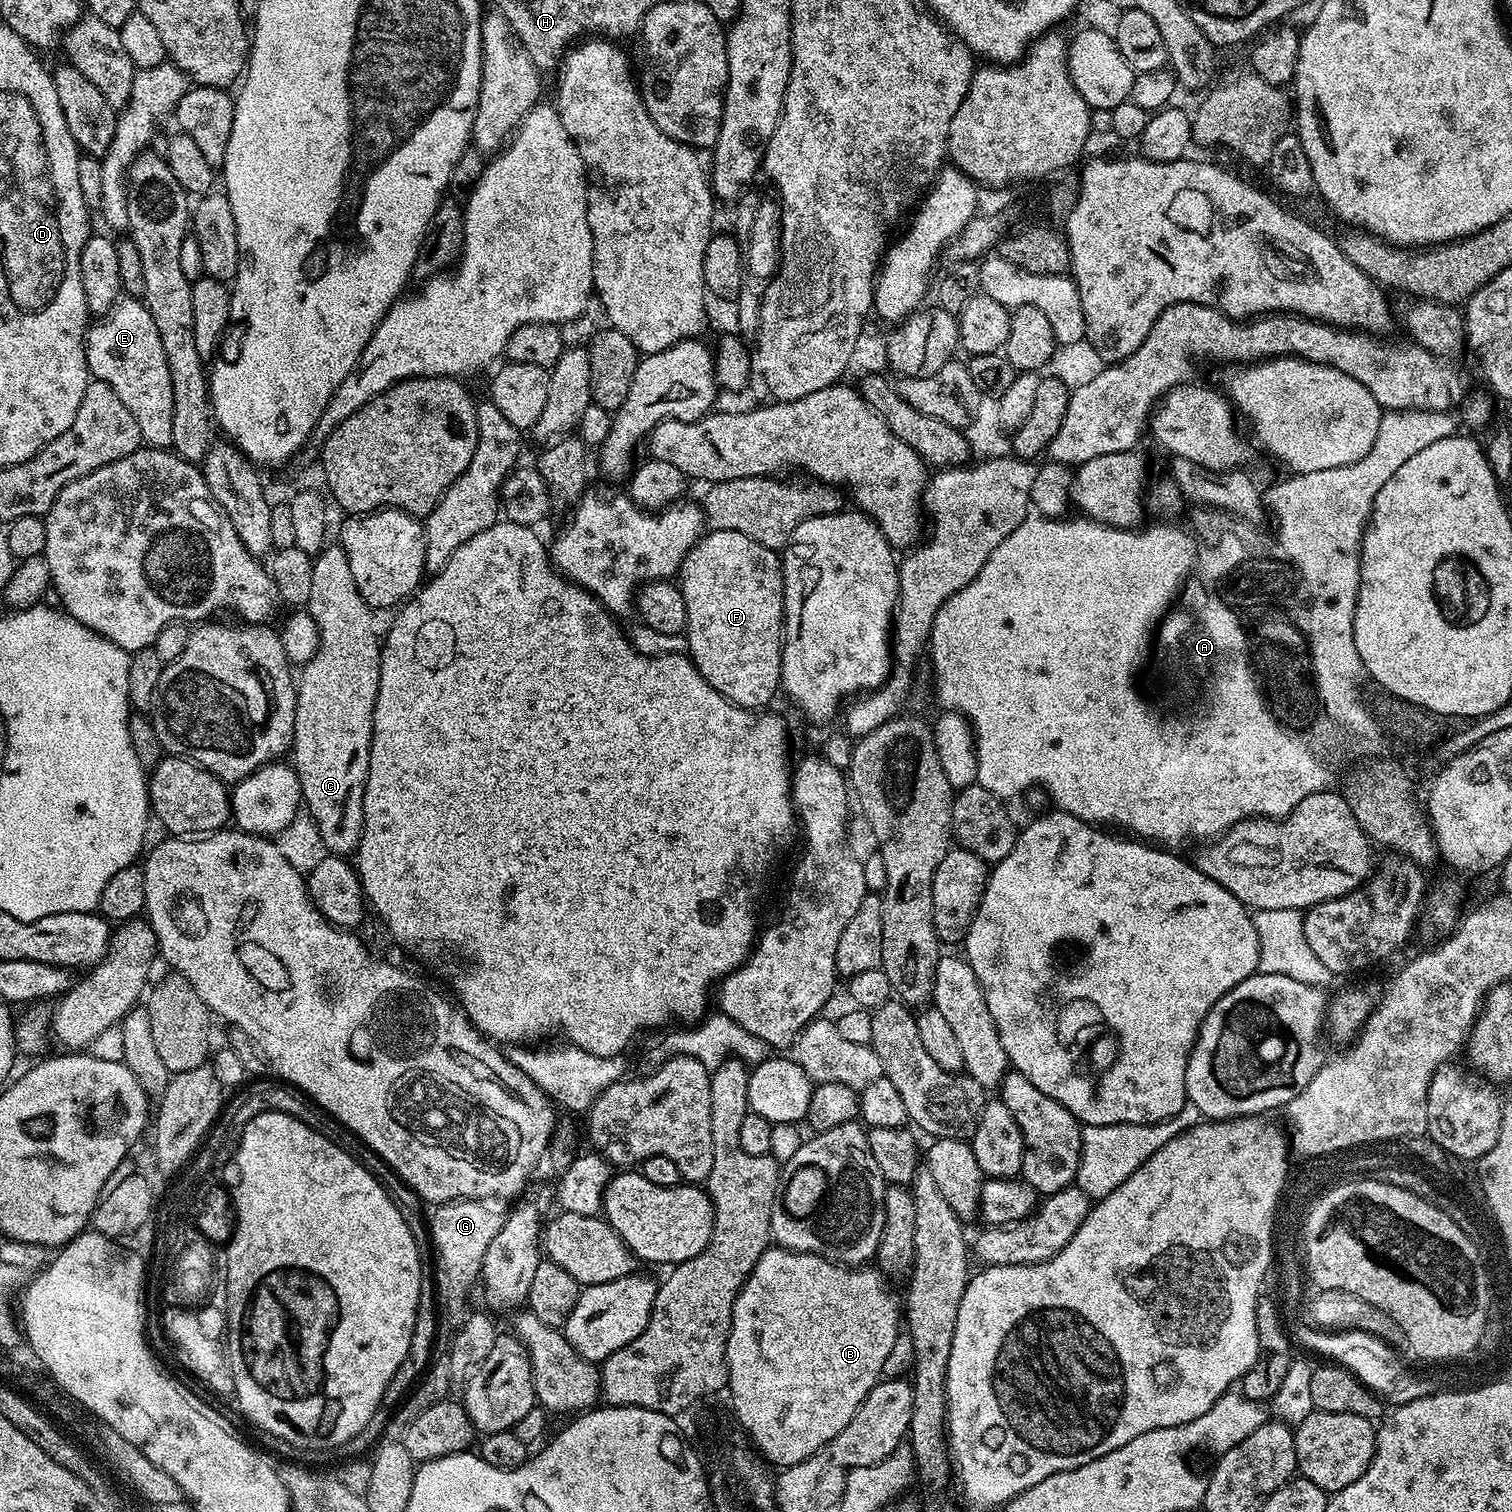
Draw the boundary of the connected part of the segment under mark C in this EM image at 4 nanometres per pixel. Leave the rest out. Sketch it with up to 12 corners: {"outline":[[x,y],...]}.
{"outline":[[315,553],[290,763],[333,855],[364,829],[381,637]]}

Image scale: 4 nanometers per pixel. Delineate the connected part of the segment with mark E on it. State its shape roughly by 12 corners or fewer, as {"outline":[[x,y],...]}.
{"outline":[[140,298],[86,333],[88,371],[122,398],[141,441],[167,449],[174,390]]}

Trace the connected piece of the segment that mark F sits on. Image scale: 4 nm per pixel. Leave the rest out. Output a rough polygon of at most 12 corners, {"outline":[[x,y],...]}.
{"outline":[[738,530],[682,562],[687,655],[739,708],[778,696],[784,566]]}

